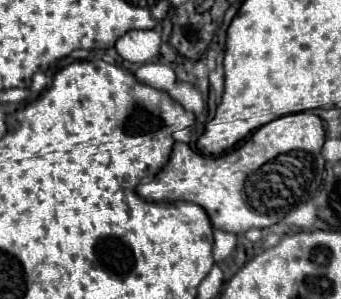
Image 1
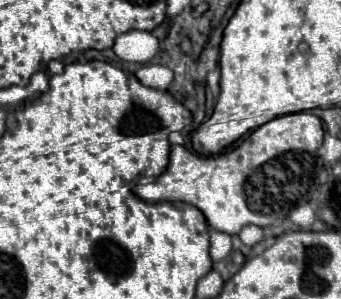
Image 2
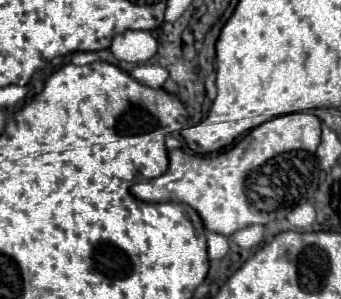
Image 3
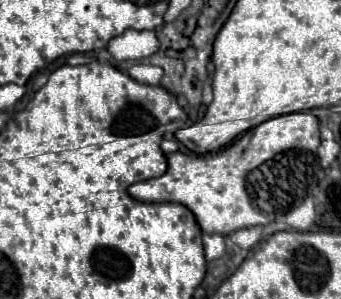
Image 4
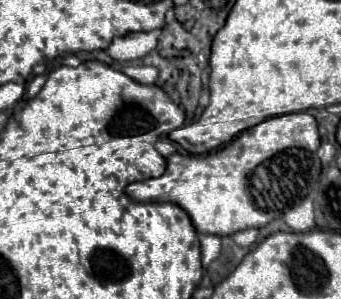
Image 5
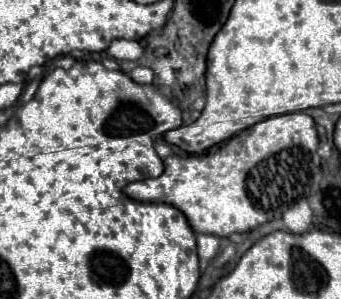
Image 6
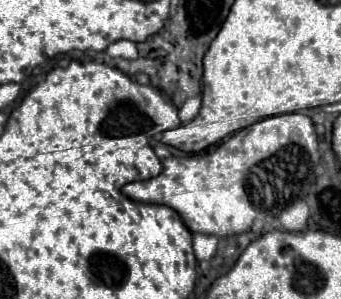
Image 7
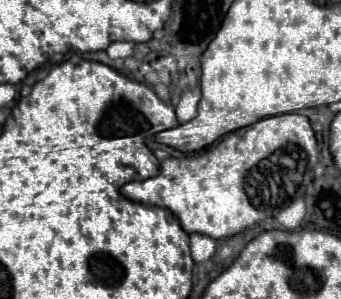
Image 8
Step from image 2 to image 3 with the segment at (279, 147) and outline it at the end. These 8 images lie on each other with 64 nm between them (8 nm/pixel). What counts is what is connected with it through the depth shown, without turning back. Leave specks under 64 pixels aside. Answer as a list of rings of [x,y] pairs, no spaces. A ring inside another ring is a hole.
[[[296,112],[296,114],[284,114],[276,116],[274,120],[268,120],[248,132],[238,144],[232,148],[210,154],[210,156],[192,156],[184,154],[182,150],[170,150],[170,166],[166,174],[132,184],[130,194],[136,196],[144,202],[184,202],[192,206],[198,216],[204,222],[204,228],[208,232],[218,232],[224,236],[234,234],[240,228],[252,226],[252,224],[270,224],[274,220],[286,218],[286,214],[296,208],[298,204],[304,204],[308,198],[318,188],[318,178],[320,178],[320,164],[316,156],[316,148],[320,144],[320,120],[314,114],[306,112]]]

